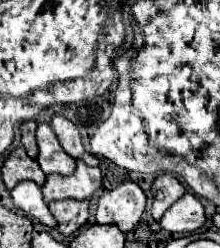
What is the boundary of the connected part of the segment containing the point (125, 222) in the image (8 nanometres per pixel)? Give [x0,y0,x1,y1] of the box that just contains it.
[96,182,146,232]

